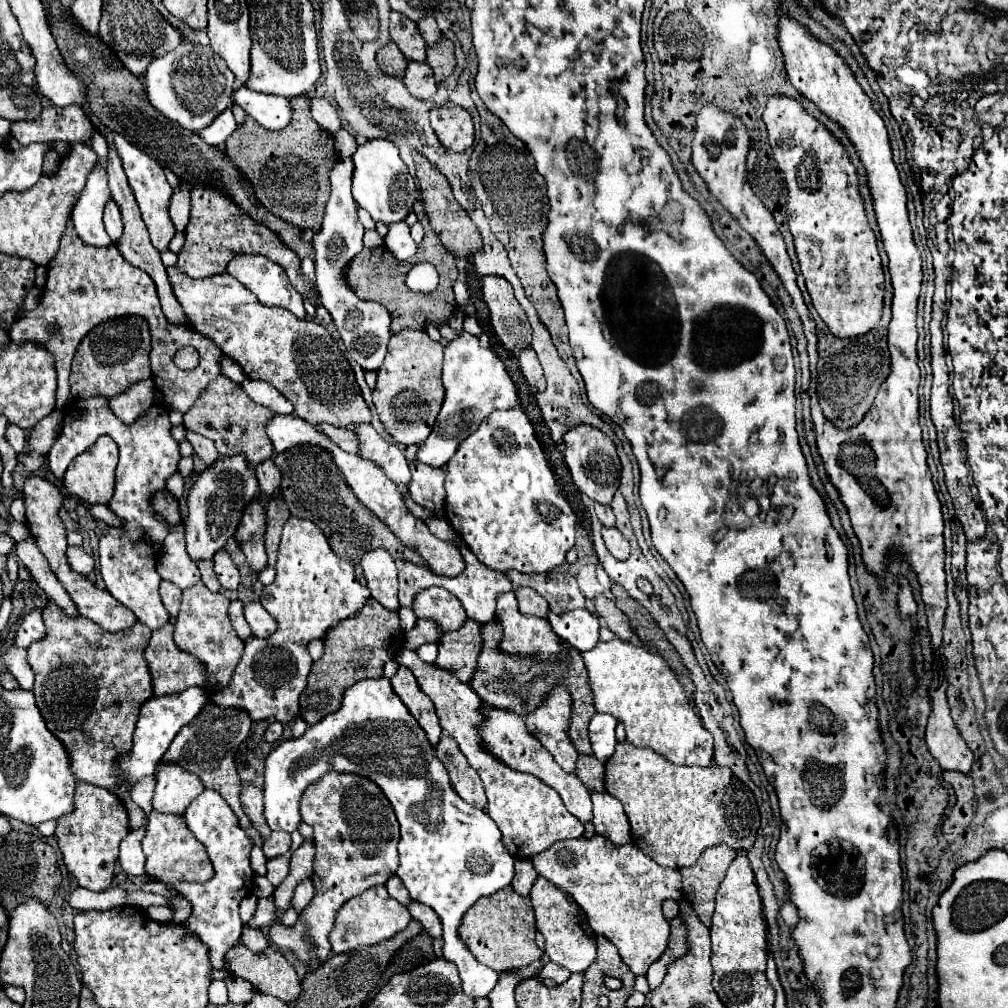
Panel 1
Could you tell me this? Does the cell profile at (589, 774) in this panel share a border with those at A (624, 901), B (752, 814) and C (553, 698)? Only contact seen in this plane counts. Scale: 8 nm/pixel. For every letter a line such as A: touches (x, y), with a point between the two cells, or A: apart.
A: apart
B: touches (604, 777)
C: touches (575, 763)

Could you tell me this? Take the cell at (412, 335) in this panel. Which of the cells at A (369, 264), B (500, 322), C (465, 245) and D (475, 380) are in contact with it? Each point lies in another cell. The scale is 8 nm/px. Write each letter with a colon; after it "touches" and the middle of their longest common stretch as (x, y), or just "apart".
A: touches (407, 328)
B: apart
C: apart
D: touches (443, 397)

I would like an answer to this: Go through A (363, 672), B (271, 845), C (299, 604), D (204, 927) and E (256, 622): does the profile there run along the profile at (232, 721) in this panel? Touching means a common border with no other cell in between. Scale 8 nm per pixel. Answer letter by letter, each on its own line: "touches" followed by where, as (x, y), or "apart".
A: apart
B: touches (262, 850)
C: touches (233, 708)
D: touches (238, 823)
E: apart

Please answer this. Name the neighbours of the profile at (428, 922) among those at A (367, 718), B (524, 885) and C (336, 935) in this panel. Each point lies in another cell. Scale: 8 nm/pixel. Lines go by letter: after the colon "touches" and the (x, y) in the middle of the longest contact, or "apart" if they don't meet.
A: touches (435, 914)
B: apart
C: touches (409, 912)

